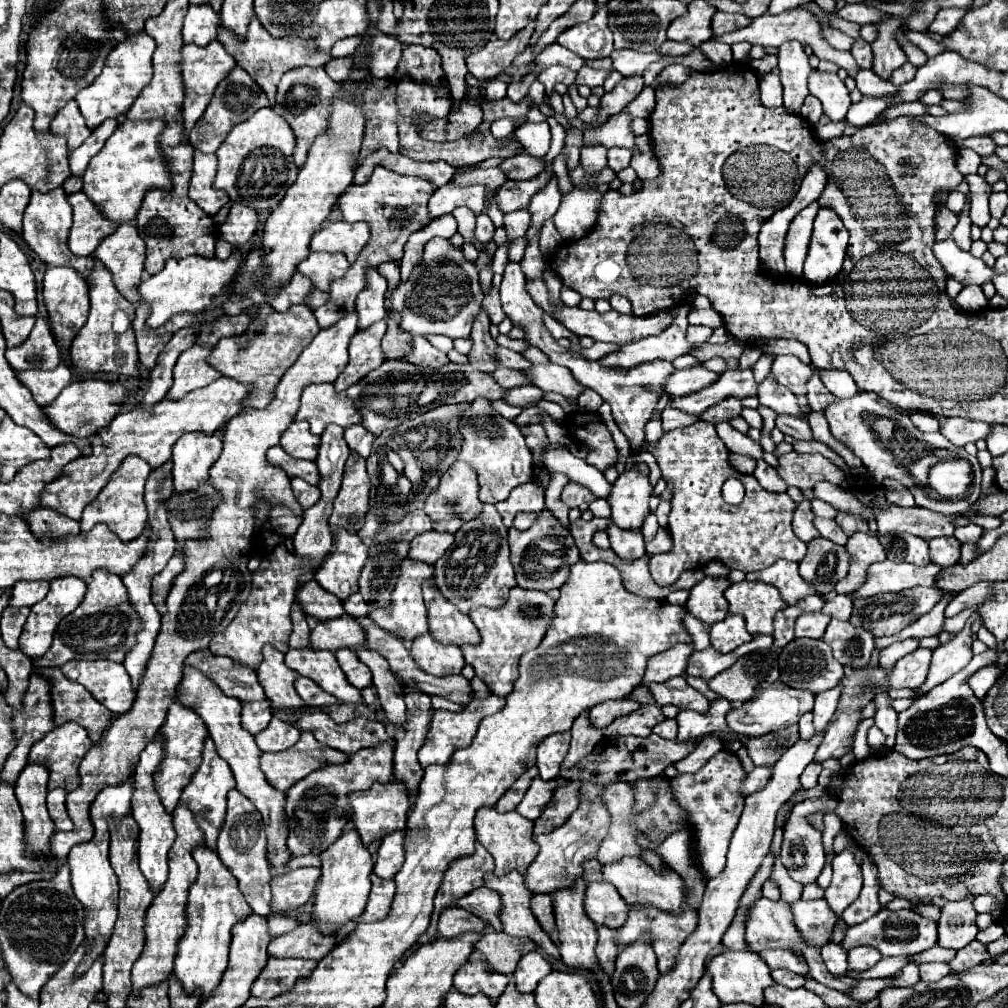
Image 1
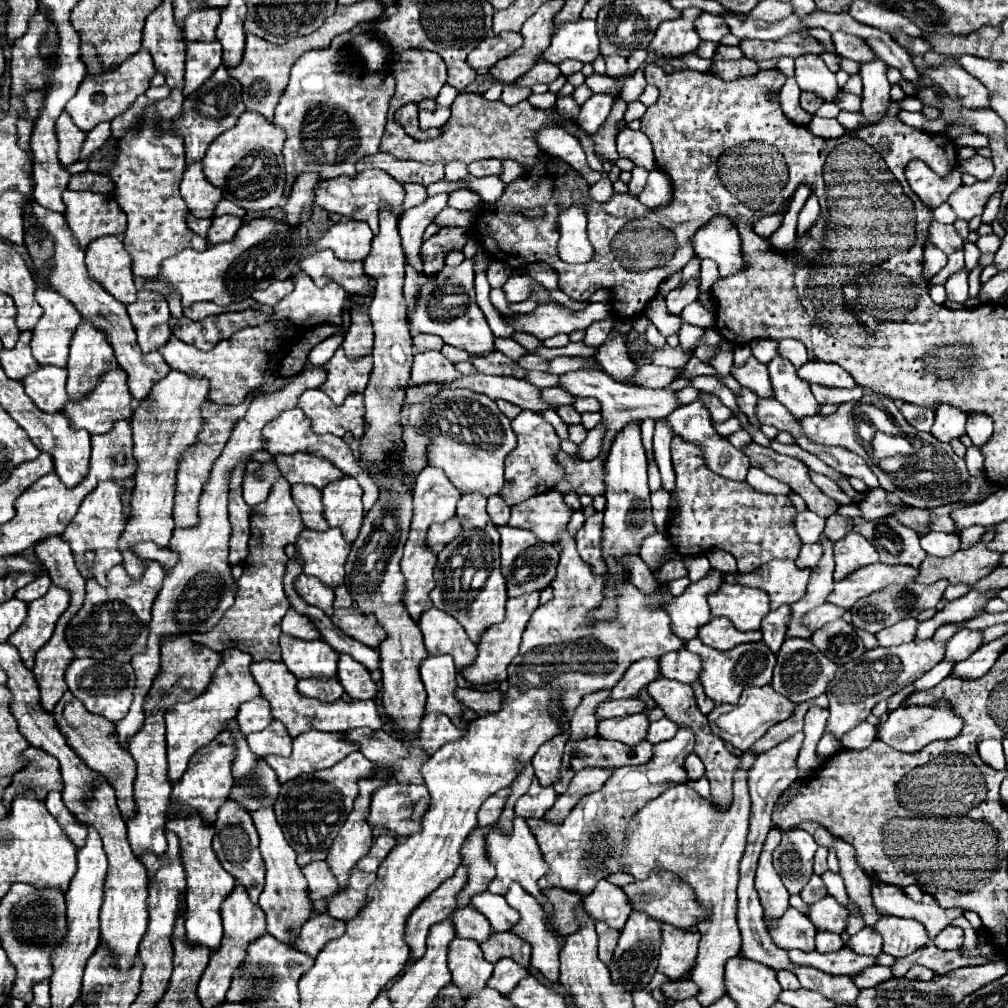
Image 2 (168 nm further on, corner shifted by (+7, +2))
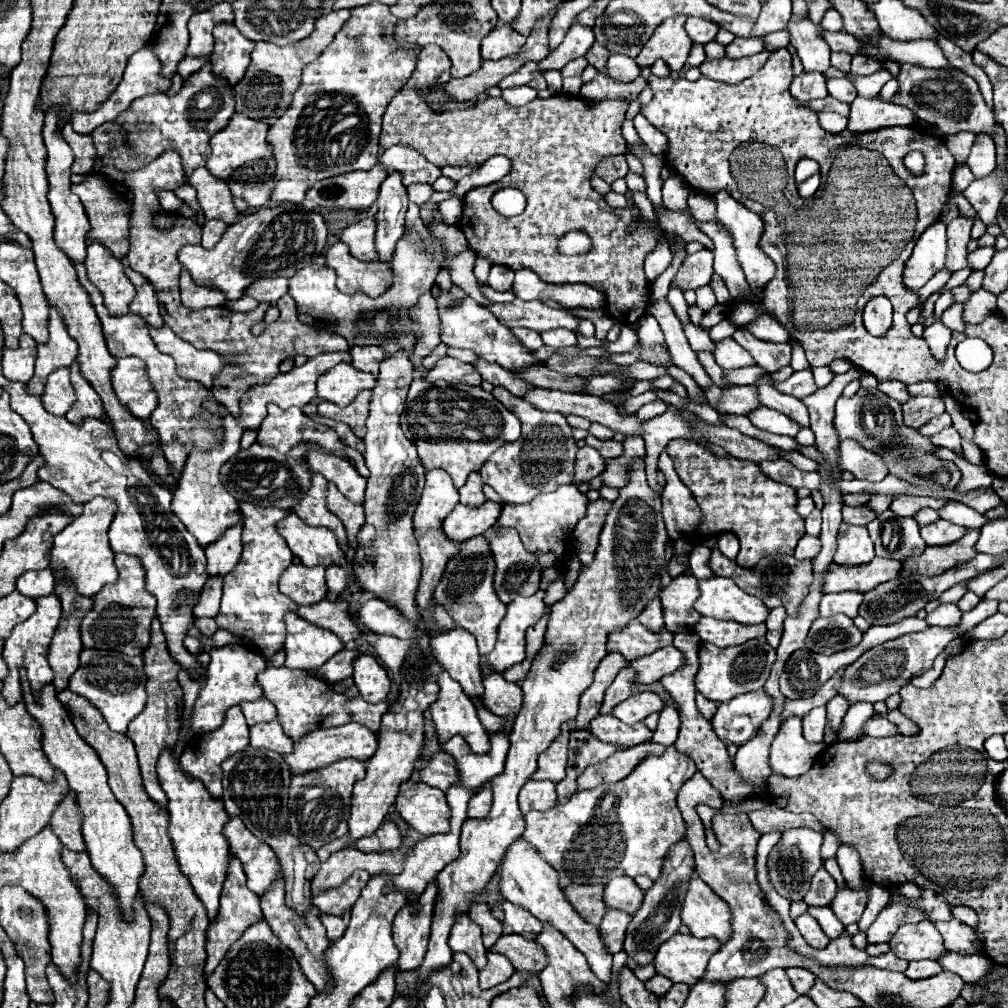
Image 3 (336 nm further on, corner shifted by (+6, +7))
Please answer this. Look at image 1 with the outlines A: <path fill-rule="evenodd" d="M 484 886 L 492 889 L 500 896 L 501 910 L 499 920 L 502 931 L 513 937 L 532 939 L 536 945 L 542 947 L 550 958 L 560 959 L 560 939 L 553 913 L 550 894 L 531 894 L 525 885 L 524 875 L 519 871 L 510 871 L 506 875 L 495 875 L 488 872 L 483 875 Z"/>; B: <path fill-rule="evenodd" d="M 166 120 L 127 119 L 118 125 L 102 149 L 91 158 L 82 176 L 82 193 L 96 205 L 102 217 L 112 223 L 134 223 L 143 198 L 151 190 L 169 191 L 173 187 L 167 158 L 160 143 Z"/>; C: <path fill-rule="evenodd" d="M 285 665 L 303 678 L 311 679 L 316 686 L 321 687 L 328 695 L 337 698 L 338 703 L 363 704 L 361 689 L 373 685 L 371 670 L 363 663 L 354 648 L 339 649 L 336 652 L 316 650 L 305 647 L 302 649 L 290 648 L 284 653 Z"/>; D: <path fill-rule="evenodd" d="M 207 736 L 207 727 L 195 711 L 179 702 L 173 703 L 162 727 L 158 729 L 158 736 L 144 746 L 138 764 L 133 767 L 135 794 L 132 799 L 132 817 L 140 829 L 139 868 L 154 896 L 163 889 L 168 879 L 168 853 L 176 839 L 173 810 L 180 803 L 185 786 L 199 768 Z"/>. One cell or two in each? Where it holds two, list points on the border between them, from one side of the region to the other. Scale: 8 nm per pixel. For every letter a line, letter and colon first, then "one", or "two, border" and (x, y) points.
A: two, border (532, 894), (529, 899), (530, 911), (542, 930), (558, 948)
B: one
C: two, border (334, 652), (333, 654), (347, 680), (359, 690)
D: two, border (157, 736), (161, 739), (162, 756), (153, 774), (153, 786), (160, 803), (171, 814)

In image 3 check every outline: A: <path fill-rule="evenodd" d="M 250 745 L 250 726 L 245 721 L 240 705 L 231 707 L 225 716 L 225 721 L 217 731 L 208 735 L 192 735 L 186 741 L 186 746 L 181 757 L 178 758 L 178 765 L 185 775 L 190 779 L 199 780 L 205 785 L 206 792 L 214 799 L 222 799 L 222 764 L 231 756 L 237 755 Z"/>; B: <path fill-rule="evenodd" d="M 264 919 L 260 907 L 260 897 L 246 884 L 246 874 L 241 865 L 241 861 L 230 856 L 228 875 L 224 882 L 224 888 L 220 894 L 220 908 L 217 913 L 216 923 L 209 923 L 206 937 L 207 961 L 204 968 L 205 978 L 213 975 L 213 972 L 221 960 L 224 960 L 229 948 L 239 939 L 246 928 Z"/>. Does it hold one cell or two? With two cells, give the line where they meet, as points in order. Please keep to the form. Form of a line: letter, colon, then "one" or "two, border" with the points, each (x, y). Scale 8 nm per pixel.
A: one
B: one

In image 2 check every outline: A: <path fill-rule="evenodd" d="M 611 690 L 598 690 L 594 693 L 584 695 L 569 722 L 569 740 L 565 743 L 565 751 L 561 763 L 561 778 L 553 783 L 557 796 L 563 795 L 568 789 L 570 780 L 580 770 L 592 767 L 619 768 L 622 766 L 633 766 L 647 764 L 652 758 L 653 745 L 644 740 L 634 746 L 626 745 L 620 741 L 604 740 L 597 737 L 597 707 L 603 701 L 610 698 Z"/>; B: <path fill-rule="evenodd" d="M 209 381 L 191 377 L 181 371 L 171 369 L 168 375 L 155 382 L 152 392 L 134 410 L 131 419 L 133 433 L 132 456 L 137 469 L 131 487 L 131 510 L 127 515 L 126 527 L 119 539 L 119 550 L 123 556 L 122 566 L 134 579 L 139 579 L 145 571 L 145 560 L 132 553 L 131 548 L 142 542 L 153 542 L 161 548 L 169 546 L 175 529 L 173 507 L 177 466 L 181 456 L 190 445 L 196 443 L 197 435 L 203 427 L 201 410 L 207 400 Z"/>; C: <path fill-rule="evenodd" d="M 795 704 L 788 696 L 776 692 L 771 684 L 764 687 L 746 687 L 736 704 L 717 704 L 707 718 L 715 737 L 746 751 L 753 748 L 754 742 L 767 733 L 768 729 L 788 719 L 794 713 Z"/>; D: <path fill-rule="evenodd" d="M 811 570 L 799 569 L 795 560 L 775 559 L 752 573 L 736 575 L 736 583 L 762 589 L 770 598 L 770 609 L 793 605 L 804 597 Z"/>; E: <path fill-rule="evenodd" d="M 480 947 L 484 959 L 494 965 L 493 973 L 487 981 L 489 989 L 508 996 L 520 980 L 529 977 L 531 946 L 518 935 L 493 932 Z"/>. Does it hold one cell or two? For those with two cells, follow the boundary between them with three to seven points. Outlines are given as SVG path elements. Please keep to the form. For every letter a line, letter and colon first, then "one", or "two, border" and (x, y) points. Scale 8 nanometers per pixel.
A: two, border (596, 736), (589, 736), (580, 740), (569, 740)
B: one
C: one
D: one
E: two, border (493, 963), (502, 957), (508, 957), (529, 969)

